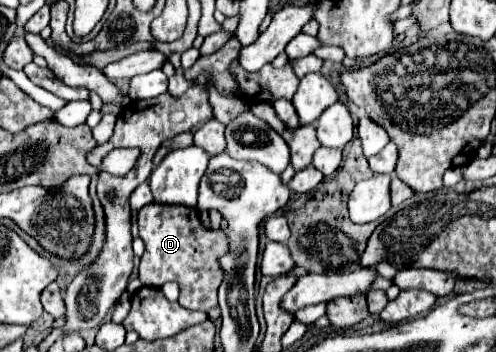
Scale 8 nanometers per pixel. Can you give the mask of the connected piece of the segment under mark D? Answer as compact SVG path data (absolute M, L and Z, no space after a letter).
M150 203L138 211L138 227L140 237L146 243L146 251L140 259L140 281L148 287L162 287L166 281L176 281L180 285L178 303L190 311L210 311L218 305L216 293L224 279L224 271L220 271L220 257L228 253L228 239L222 231L212 231L200 223L200 215L194 207L184 205L162 205Z

